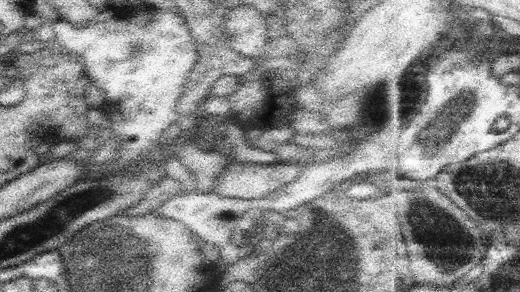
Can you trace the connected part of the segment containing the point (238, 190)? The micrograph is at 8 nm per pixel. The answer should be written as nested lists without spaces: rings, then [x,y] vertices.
[[[233,162],[226,166],[214,193],[222,198],[263,201],[273,192],[291,185],[300,176],[301,168],[299,162],[271,165]]]

